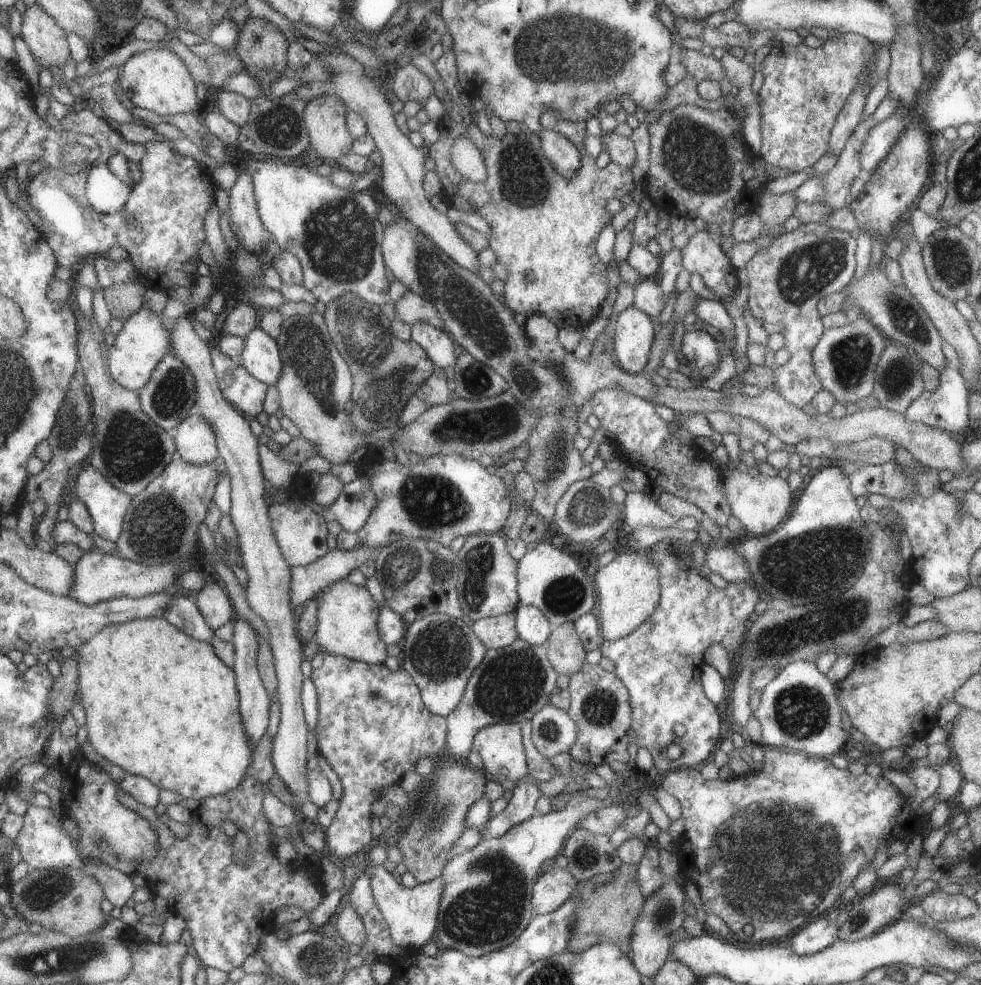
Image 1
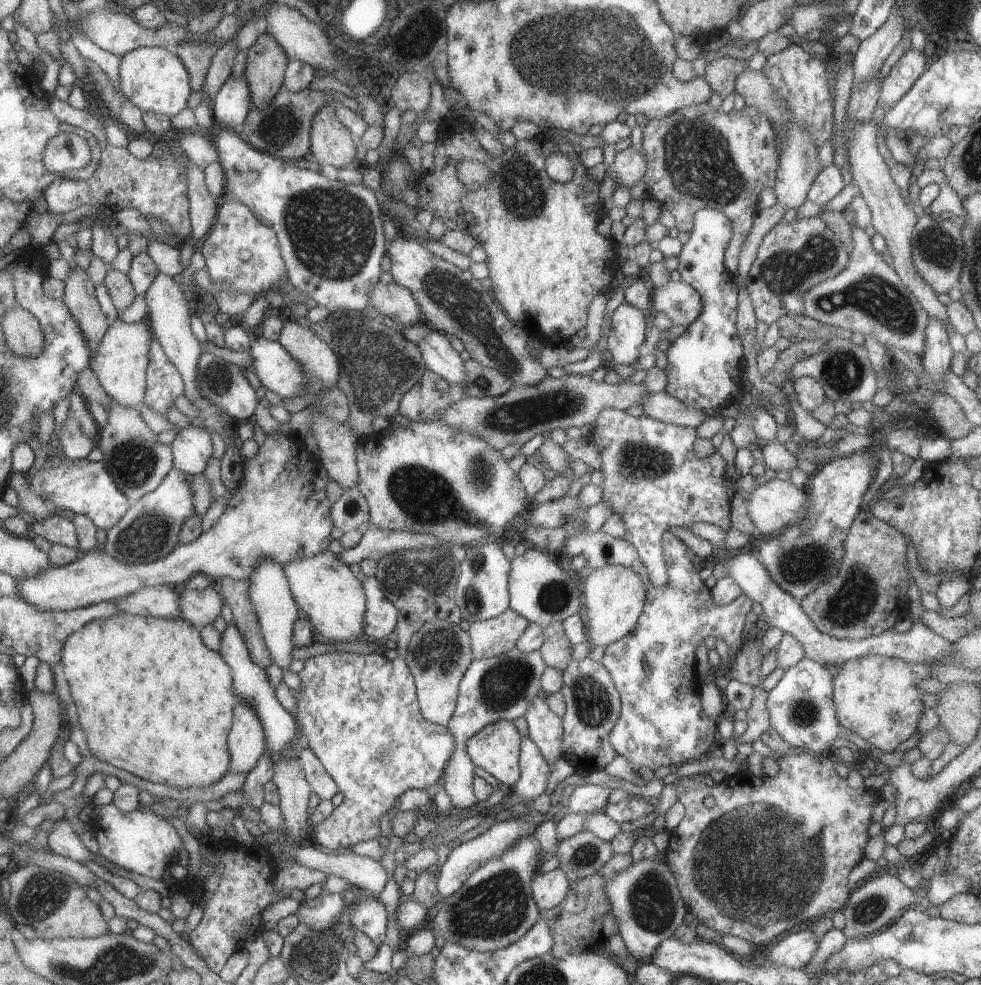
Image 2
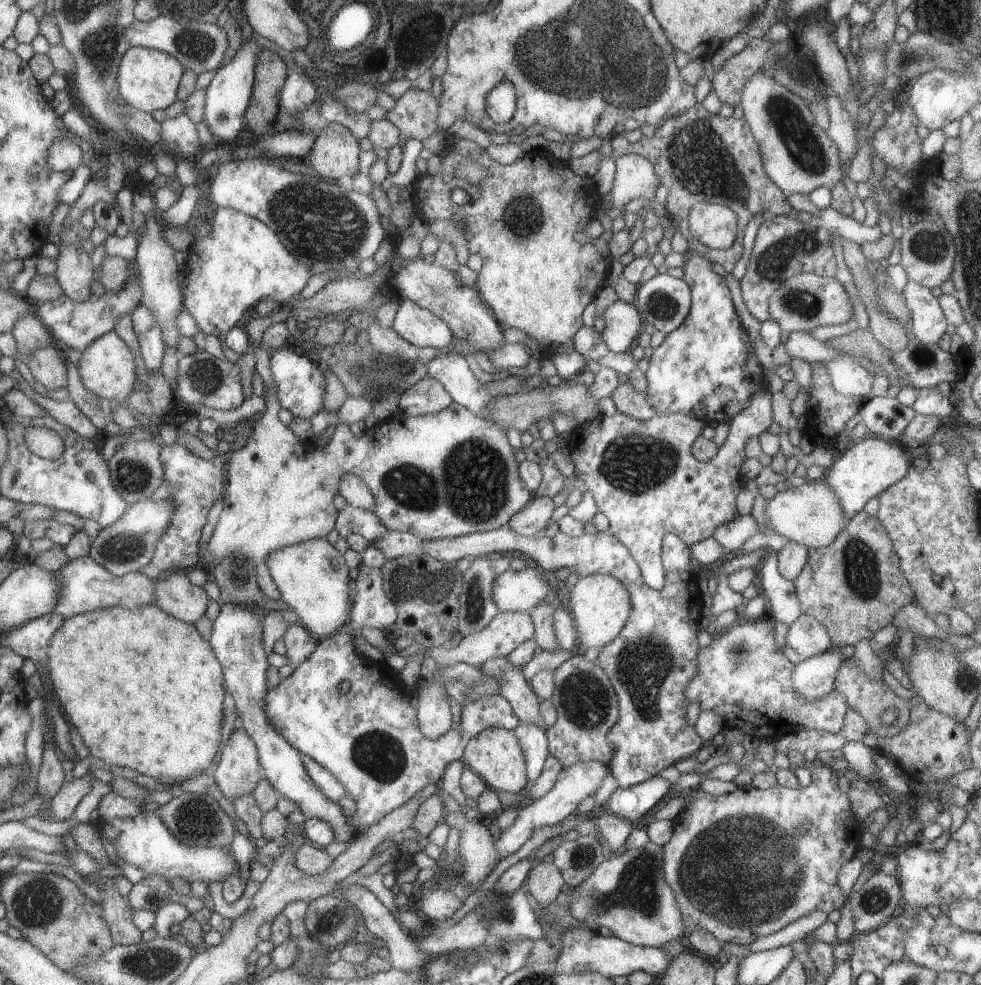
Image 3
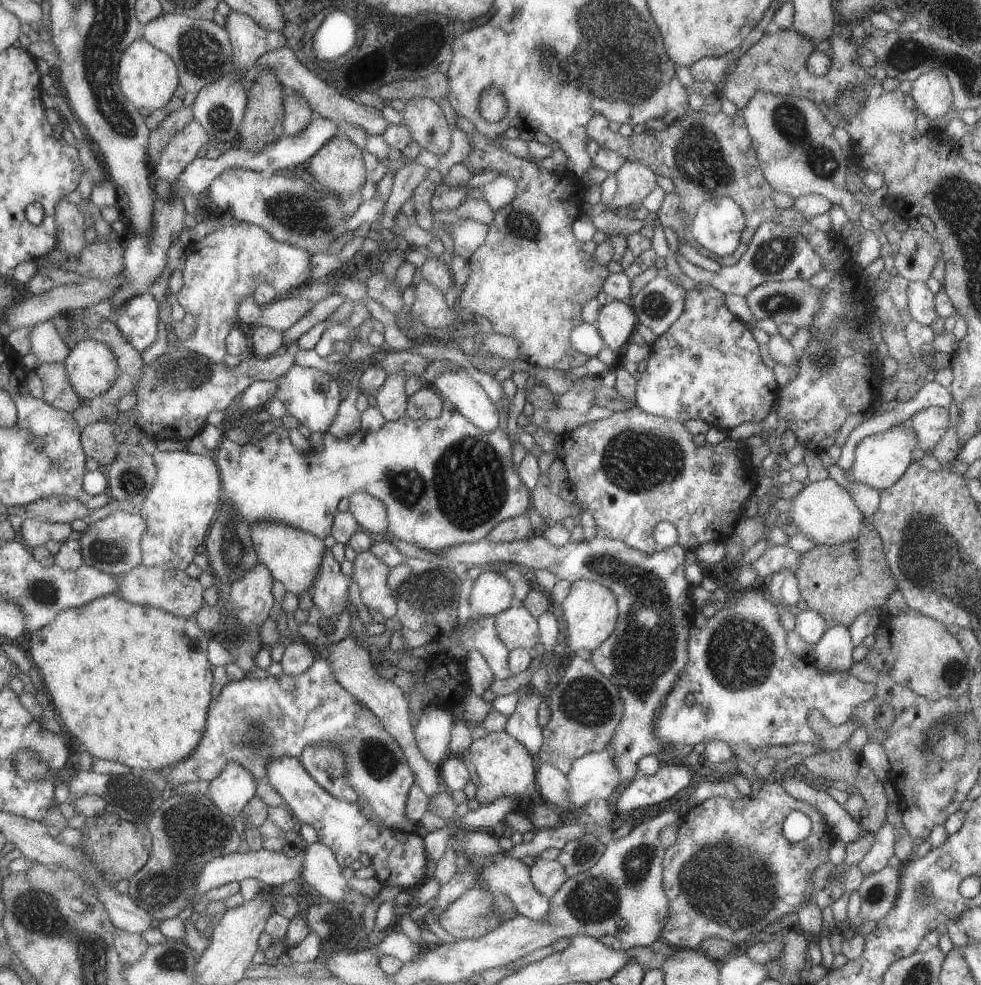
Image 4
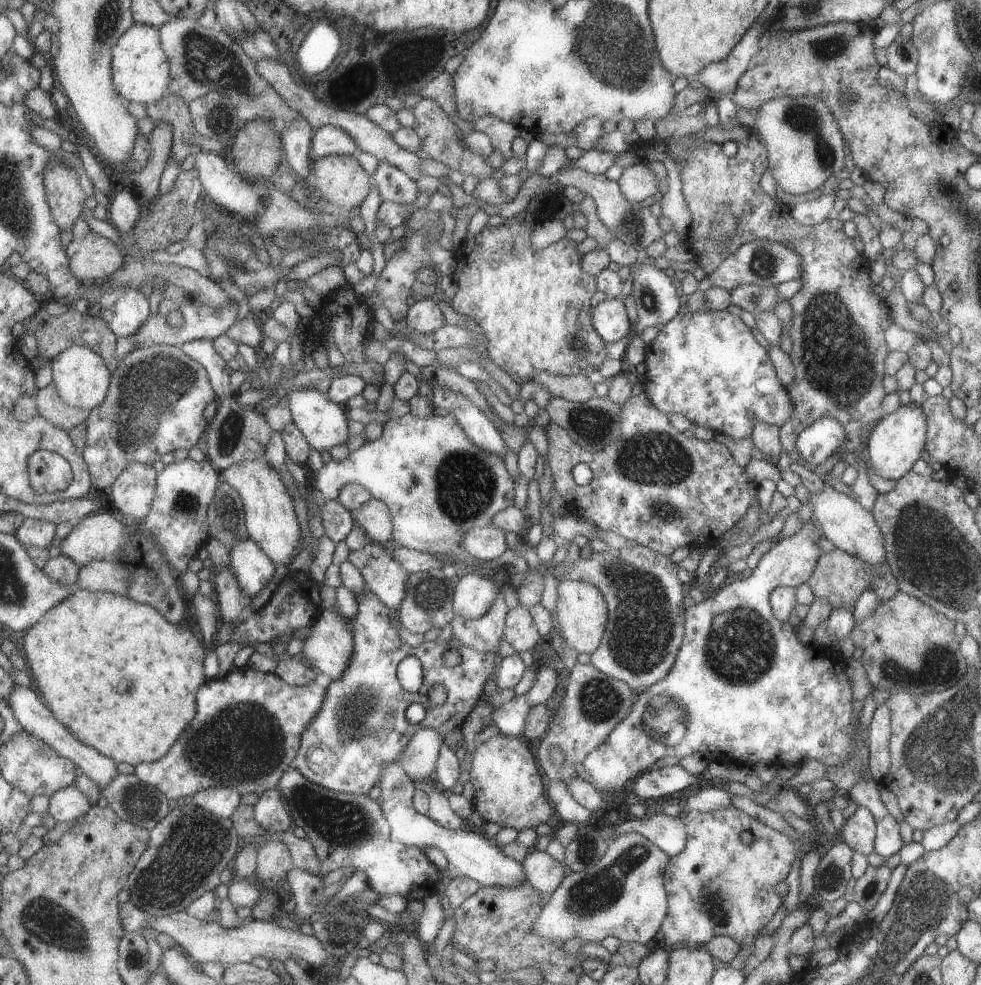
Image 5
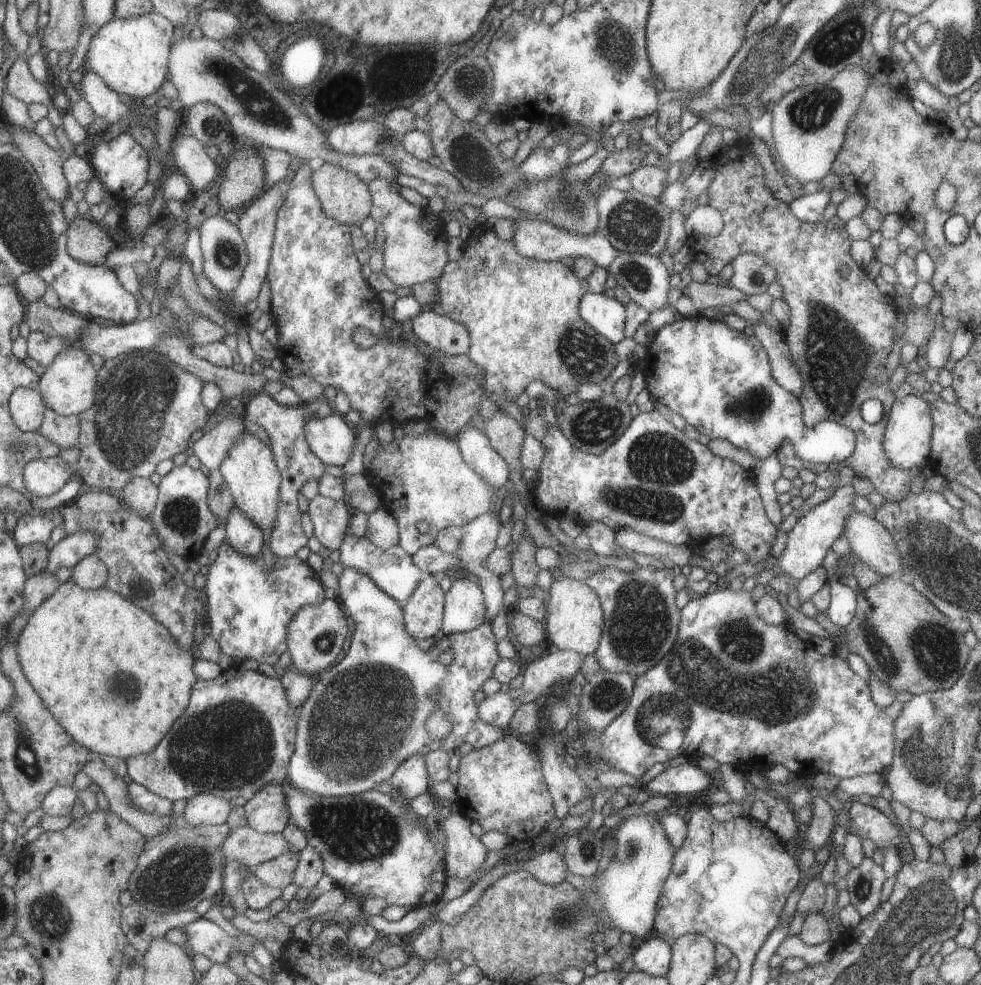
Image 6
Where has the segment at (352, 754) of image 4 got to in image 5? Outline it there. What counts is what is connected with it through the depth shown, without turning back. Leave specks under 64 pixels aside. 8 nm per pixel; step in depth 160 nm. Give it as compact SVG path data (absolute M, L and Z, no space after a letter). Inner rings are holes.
M232 667L223 677L217 679L206 679L203 684L199 686L195 693L195 716L187 723L183 732L174 740L173 746L167 749L167 752L157 758L156 761L149 761L148 763L137 763L134 768L134 775L145 784L155 787L163 796L168 799L175 799L179 802L185 798L191 798L193 793L206 789L209 787L227 787L235 791L238 795L253 792L253 794L260 795L264 790L277 788L277 783L281 775L290 766L290 762L296 755L297 749L300 745L300 736L305 728L305 725L315 716L316 710L319 710L323 700L323 693L326 686L329 684L330 678L321 672L317 672L316 678L302 687L294 687L285 684L277 675L273 673L262 673L252 669L251 667ZM398 762L391 763L380 774L377 785L381 789L377 799L385 820L390 826L390 839L413 845L416 847L435 846L446 857L448 862L447 876L450 880L457 877L467 877L476 880L481 887L487 885L498 887L512 887L522 883L524 878L521 863L516 862L500 852L500 847L492 839L487 839L478 830L472 827L450 831L433 822L427 815L419 814L412 805L412 796L415 792L414 782L404 773Z

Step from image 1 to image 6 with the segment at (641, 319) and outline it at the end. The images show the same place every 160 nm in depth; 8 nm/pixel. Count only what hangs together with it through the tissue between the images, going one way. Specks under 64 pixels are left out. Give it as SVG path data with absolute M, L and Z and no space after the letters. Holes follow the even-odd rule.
M587 292L580 298L578 311L580 317L612 345L624 338L625 309L614 297Z

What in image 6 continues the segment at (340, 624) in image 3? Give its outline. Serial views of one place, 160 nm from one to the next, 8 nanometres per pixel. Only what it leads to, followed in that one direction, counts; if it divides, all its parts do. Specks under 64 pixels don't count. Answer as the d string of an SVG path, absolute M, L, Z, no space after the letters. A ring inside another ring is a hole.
M243 429L241 436L231 444L230 449L227 449L218 469L231 491L235 506L261 530L267 528L272 530L276 515L280 474L273 462L270 448L250 431Z

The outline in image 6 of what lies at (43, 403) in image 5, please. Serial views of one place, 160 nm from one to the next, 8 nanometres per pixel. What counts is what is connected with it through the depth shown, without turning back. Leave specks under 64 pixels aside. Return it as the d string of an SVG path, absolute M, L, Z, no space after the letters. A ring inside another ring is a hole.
M46 407L45 420L40 428L41 434L51 439L61 450L79 446L81 419L79 416L62 417L52 408Z

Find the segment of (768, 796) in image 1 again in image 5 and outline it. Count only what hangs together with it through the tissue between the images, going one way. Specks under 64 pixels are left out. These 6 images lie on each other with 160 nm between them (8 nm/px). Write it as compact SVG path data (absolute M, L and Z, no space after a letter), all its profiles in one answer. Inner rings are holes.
M727 807L723 810L716 810L710 813L700 813L699 811L686 811L683 812L680 816L683 824L685 825L686 832L686 845L684 849L676 854L675 856L669 857L667 864L665 865L665 870L663 873L663 886L666 894L667 901L667 910L666 917L663 918L659 930L655 933L655 940L661 944L661 946L667 950L672 947L677 947L680 945L687 945L690 947L703 946L710 938L713 938L715 935L725 935L729 938L732 938L735 942L738 942L742 945L747 945L752 947L753 941L757 938L759 932L762 930L763 926L772 919L772 916L775 914L775 911L778 910L779 904L783 900L783 897L779 897L775 890L775 885L784 880L791 868L791 863L794 860L795 856L801 853L800 858L804 855L804 852L811 846L811 840L805 840L803 836L800 836L800 841L792 841L787 836L774 831L770 827L764 825L761 822L753 819L748 816L743 811L736 809L735 807ZM741 832L749 832L753 837L753 841L750 844L743 844L739 835Z

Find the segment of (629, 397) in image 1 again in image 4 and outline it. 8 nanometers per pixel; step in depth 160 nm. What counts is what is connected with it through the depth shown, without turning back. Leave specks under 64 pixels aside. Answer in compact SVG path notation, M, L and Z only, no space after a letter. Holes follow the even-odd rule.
M631 406L623 412L615 412L604 419L596 419L595 421L586 421L582 426L577 426L567 436L560 440L561 453L560 459L567 471L567 487L571 488L577 494L577 500L585 504L585 511L593 517L595 525L599 530L599 534L620 542L623 542L629 548L643 552L643 554L653 554L655 552L656 543L652 538L653 529L657 523L665 521L675 527L679 538L679 544L685 551L693 551L697 546L713 540L713 542L723 542L725 539L734 535L735 522L740 520L747 512L750 500L753 497L755 483L757 482L757 473L751 464L749 449L745 446L745 441L731 440L728 435L715 445L709 443L703 446L695 446L692 442L692 435L689 434L685 426L679 420L672 420L669 418L659 417L645 413L637 406ZM713 466L719 466L717 472L713 472Z

